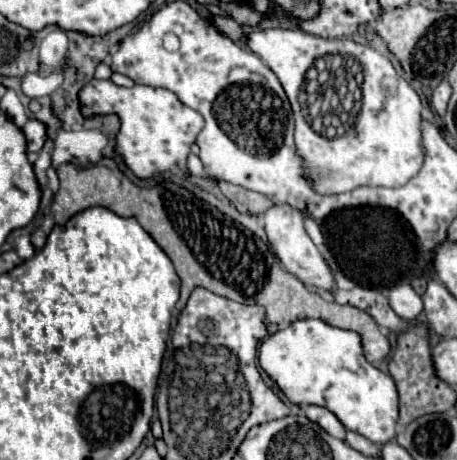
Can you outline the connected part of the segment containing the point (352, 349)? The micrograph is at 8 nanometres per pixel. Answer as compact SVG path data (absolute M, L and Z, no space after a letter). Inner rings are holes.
M301 318L261 340L259 364L297 406L317 404L333 410L347 430L355 430L371 442L389 442L397 426L397 388L389 374L365 360L361 336L341 330L321 318Z

